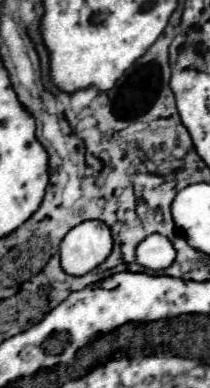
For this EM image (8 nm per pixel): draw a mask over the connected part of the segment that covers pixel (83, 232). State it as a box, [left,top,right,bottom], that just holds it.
[61,221,113,275]

